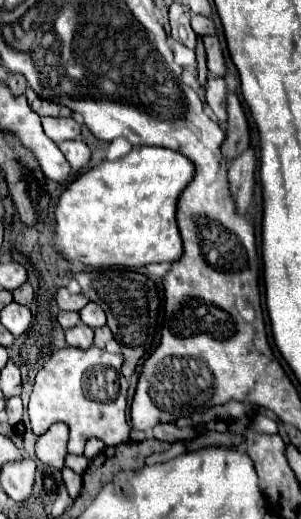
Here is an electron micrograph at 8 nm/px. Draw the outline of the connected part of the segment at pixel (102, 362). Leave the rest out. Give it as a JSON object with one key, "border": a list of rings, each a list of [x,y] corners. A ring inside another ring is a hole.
{"border":[[[64,347],[56,351],[38,371],[34,389],[28,401],[30,425],[36,435],[48,431],[54,423],[66,423],[70,429],[68,453],[82,455],[90,437],[104,441],[104,445],[120,445],[130,441],[130,427],[126,423],[126,395],[128,381],[120,373],[122,355],[112,355],[98,347],[76,349]]]}

